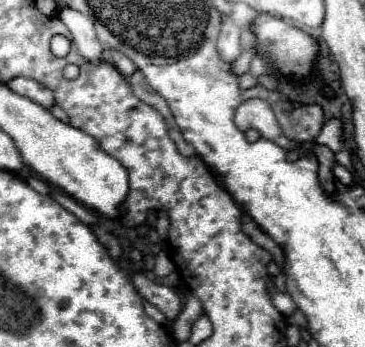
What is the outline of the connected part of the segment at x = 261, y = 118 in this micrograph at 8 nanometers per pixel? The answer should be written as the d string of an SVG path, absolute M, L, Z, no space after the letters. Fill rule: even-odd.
M249 99L249 101L241 103L237 107L235 123L241 131L257 129L261 133L261 137L271 139L273 143L279 143L285 149L293 149L297 145L297 143L285 139L285 135L281 135L281 127L275 121L275 113L273 113L271 105L263 99Z

